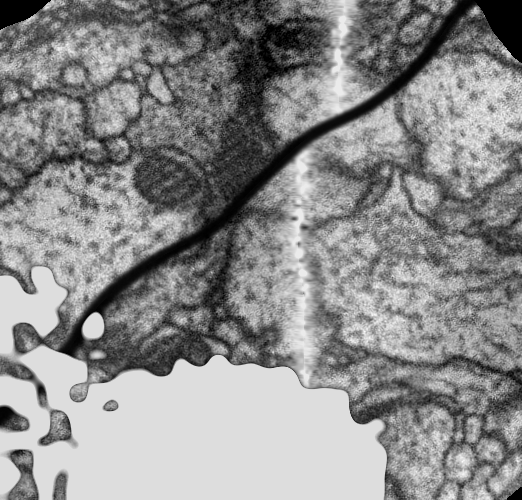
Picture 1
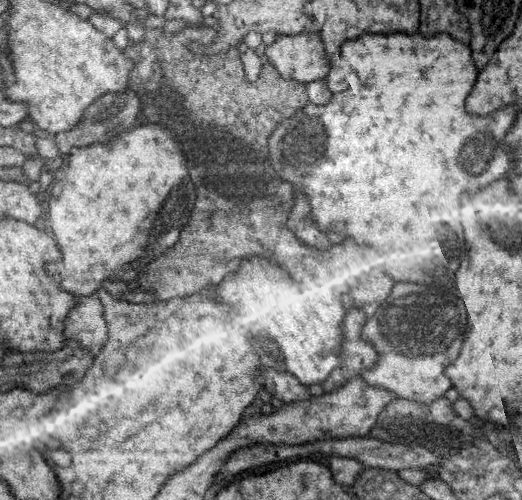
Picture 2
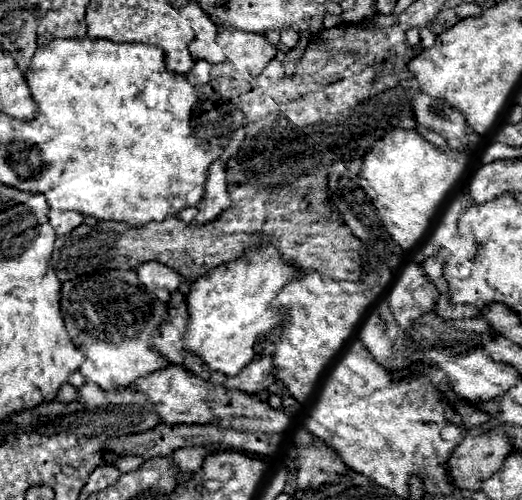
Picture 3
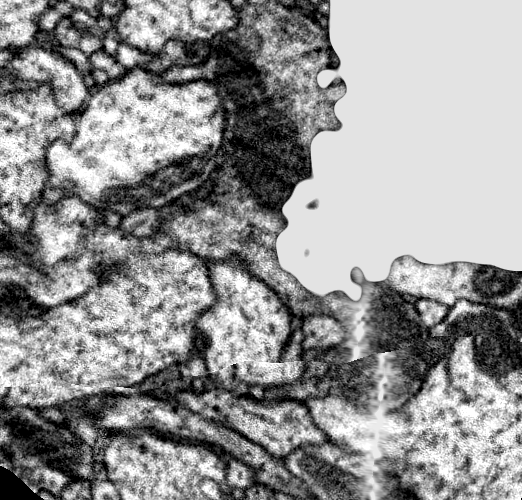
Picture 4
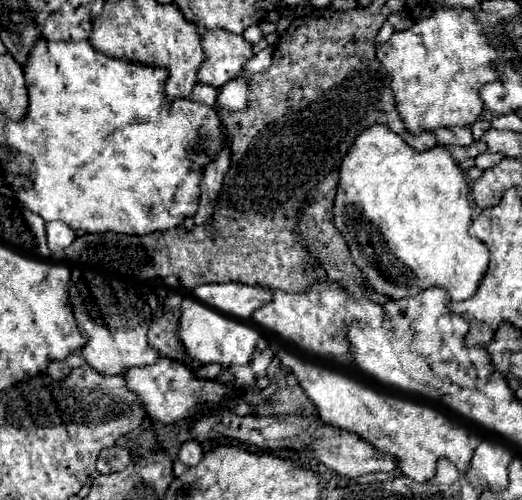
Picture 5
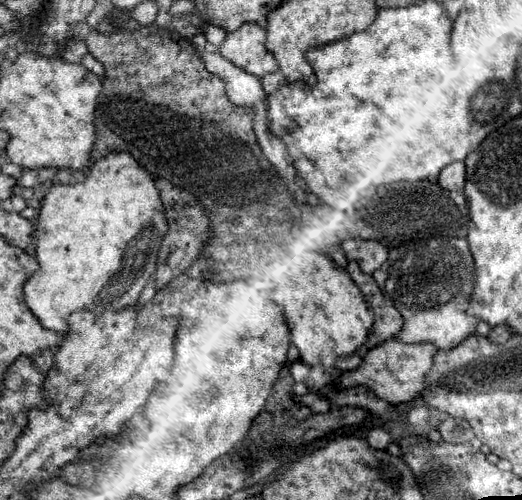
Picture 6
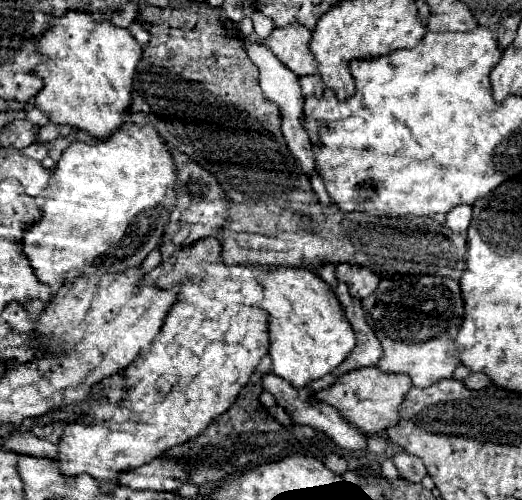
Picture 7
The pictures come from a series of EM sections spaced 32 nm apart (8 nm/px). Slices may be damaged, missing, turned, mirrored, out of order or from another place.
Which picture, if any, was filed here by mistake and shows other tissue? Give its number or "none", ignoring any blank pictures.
none

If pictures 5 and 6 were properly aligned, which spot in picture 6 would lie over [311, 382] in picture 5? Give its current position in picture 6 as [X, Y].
[254, 402]

